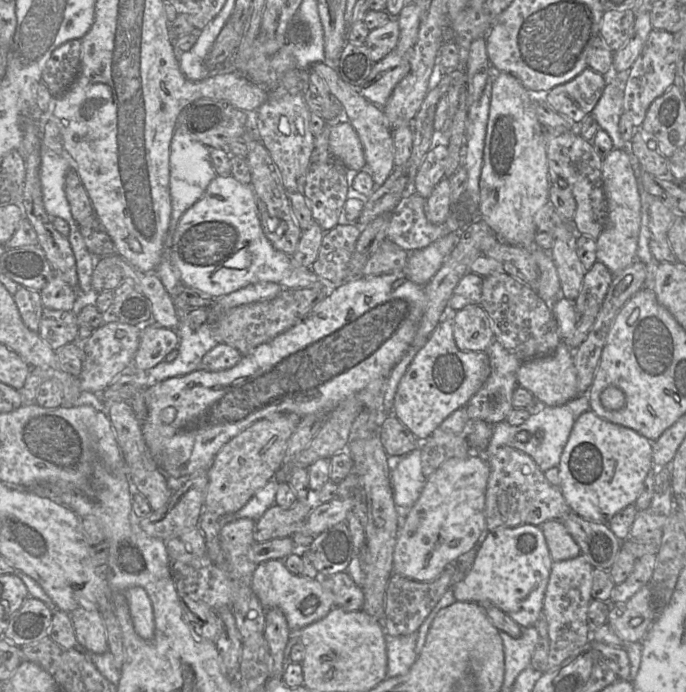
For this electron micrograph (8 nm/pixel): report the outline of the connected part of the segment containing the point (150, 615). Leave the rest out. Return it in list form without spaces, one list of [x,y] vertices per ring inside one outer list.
[[[132,587],[125,592],[136,633],[144,640],[154,636],[155,621],[152,603],[142,587]]]

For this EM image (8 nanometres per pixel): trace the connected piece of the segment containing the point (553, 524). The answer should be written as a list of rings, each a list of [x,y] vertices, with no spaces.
[[[548,520],[540,528],[553,561],[572,559],[581,554],[580,547],[561,520]]]

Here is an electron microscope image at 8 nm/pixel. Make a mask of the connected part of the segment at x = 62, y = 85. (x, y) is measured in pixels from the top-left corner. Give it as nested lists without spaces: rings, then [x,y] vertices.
[[[73,39],[56,48],[47,61],[42,81],[54,96],[61,96],[77,80],[81,67],[81,39]]]

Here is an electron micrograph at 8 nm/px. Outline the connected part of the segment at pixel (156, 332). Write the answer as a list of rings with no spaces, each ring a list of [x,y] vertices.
[[[156,324],[141,326],[140,342],[132,367],[140,372],[148,372],[164,361],[166,356],[177,349],[179,335],[176,330]]]

